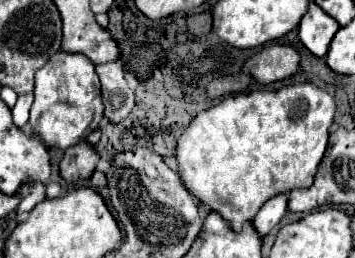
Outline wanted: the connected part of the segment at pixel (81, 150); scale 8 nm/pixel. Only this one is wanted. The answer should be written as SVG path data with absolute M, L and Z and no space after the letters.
M79 142L77 146L71 146L65 150L65 156L61 160L61 178L65 182L77 182L77 180L89 180L95 172L95 166L99 162L99 154L95 148L87 142Z

